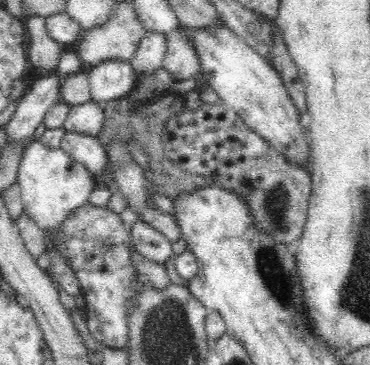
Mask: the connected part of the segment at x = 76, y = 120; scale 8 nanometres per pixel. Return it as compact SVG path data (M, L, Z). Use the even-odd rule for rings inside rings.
M88 100L88 102L70 107L63 128L70 132L80 132L96 137L104 123L105 112L101 103Z

